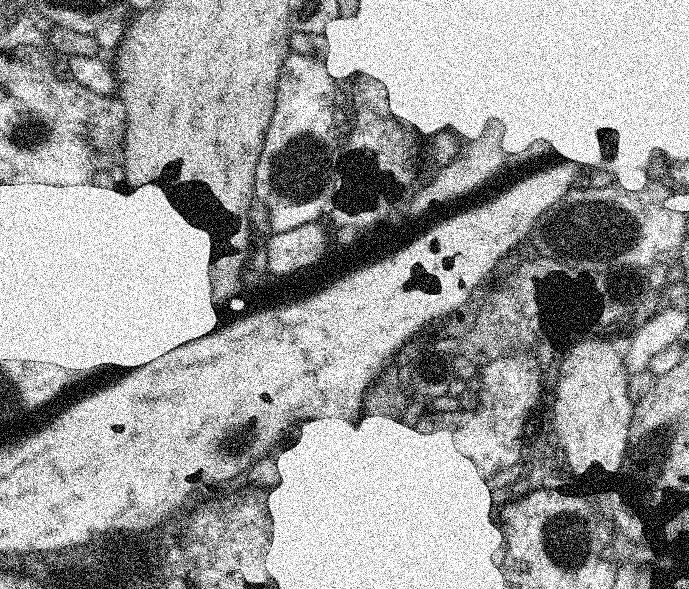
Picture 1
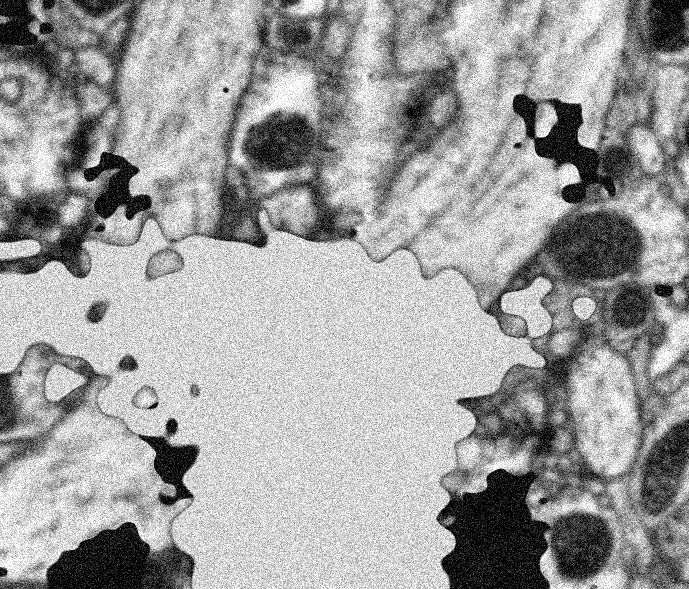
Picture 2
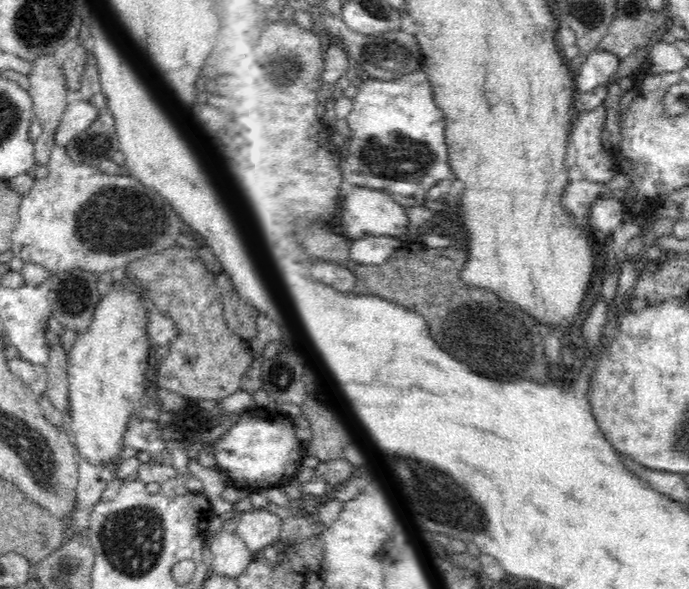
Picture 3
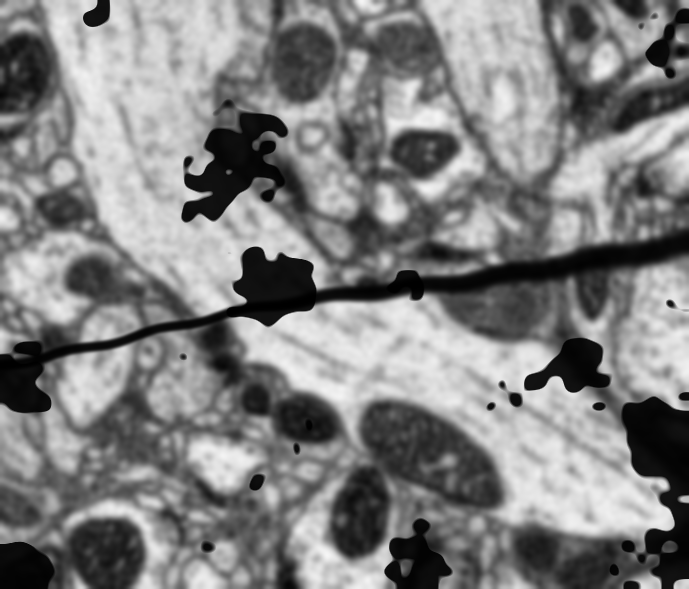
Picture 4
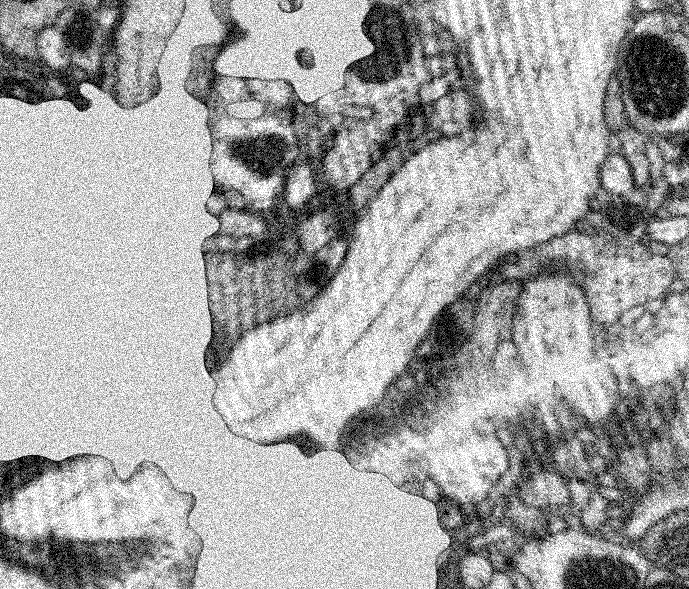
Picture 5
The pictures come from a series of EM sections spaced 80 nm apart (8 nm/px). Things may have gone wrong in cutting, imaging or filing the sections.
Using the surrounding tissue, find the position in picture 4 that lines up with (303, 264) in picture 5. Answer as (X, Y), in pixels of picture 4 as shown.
(381, 277)

